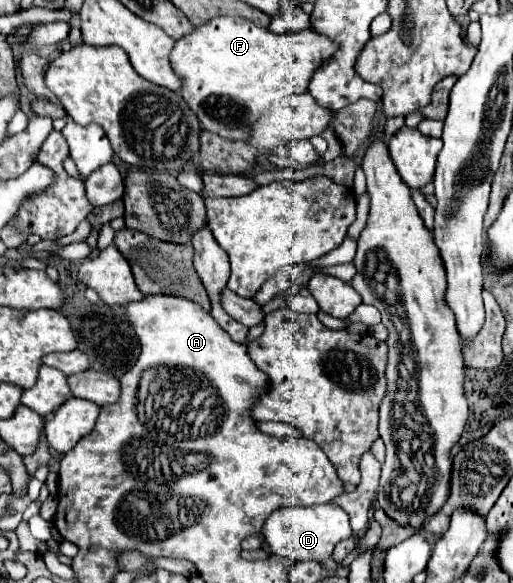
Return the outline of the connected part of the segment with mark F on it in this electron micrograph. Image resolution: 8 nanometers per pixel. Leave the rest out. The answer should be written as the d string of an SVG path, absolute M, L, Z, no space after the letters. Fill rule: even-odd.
M216 17L176 41L170 61L184 79L180 95L198 115L202 129L228 141L250 141L248 131L272 101L308 91L312 71L338 51L336 41L314 29L276 35L242 17ZM254 67L254 69L252 69Z

